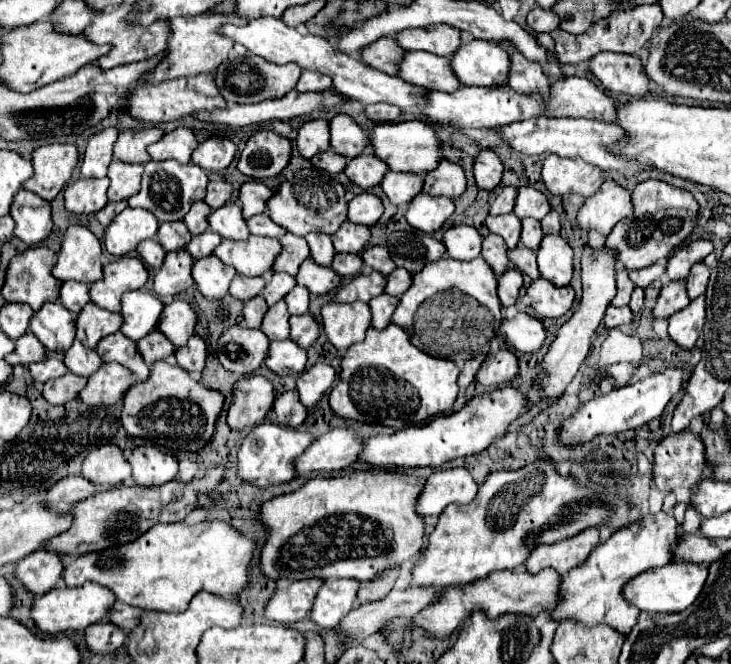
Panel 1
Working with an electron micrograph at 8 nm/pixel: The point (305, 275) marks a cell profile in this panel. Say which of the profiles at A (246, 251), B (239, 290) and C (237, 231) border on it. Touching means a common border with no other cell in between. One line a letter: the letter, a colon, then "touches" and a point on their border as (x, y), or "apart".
A: apart
B: apart
C: apart

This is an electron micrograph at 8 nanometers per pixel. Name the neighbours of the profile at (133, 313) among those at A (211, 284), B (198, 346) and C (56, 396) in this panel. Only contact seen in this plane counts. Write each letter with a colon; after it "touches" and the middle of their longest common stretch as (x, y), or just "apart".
A: apart
B: apart
C: apart

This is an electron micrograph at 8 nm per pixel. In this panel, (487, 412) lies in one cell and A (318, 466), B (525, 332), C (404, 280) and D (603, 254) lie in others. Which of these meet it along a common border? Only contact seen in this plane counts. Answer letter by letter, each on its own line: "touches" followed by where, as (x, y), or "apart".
A: touches (359, 451)
B: apart
C: apart
D: touches (526, 399)

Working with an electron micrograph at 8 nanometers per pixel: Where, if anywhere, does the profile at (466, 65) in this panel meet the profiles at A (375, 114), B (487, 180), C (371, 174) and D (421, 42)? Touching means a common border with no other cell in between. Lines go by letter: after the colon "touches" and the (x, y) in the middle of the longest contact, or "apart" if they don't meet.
A: apart
B: apart
C: apart
D: touches (454, 51)

